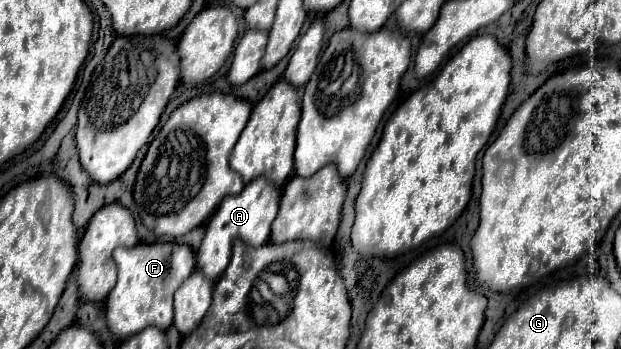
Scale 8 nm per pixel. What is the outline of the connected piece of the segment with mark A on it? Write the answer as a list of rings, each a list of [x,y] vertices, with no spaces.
[[[258,176],[252,182],[248,182],[240,196],[226,196],[206,226],[206,236],[196,256],[200,270],[206,276],[212,276],[212,280],[218,280],[230,262],[230,248],[236,238],[252,244],[254,248],[266,244],[270,238],[270,226],[280,208],[280,198],[282,190],[268,182],[264,176]]]

